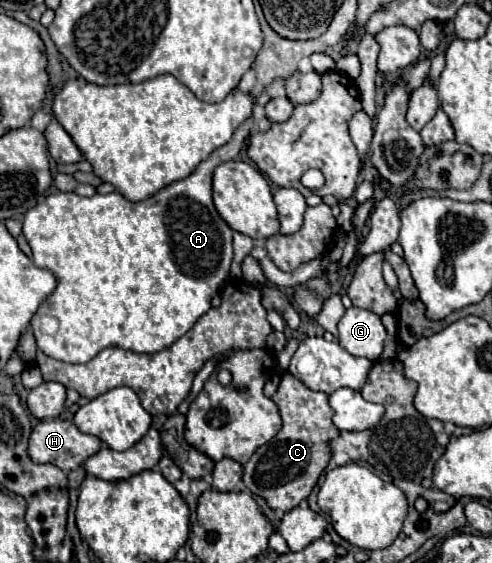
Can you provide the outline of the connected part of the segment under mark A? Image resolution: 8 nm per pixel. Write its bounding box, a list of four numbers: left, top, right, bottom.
[22,119,252,363]

